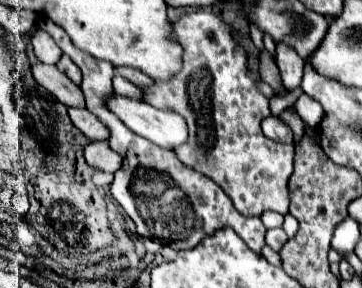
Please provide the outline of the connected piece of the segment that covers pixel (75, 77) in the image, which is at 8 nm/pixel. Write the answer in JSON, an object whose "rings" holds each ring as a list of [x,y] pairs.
{"rings":[[[63,55],[61,59],[59,59],[59,63],[57,63],[57,67],[59,67],[59,71],[63,71],[73,83],[77,83],[77,85],[81,85],[81,71],[79,71],[79,67],[67,57],[67,55]]]}

